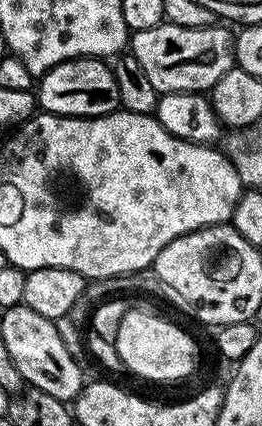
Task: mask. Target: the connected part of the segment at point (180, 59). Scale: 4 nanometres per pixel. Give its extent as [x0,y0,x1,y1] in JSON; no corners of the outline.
[129,21,235,95]

